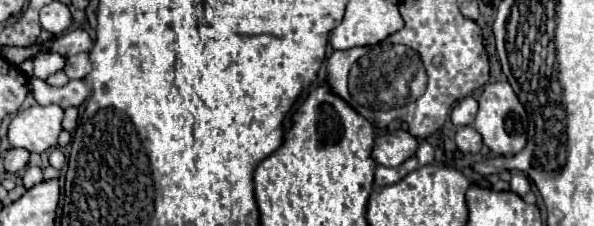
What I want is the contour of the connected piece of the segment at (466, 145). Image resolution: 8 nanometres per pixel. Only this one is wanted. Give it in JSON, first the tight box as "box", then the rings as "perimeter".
{"box":[455,127,483,153],"perimeter":[[[459,127],[455,135],[455,143],[457,143],[457,149],[463,153],[479,153],[483,145],[481,135],[473,127]]]}

